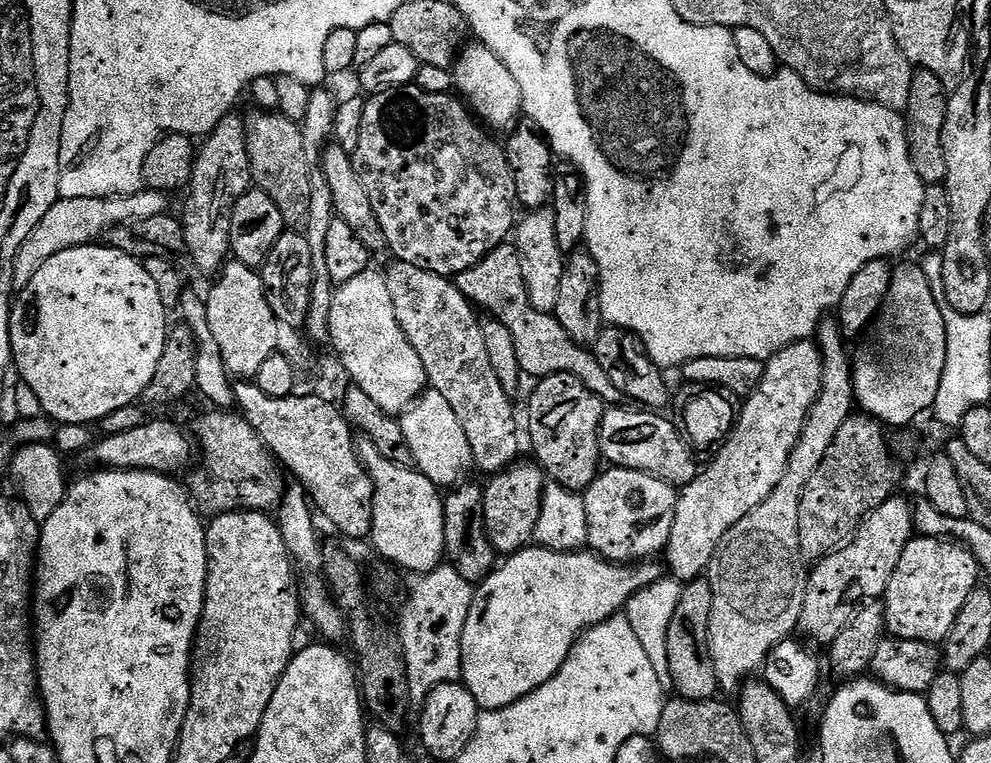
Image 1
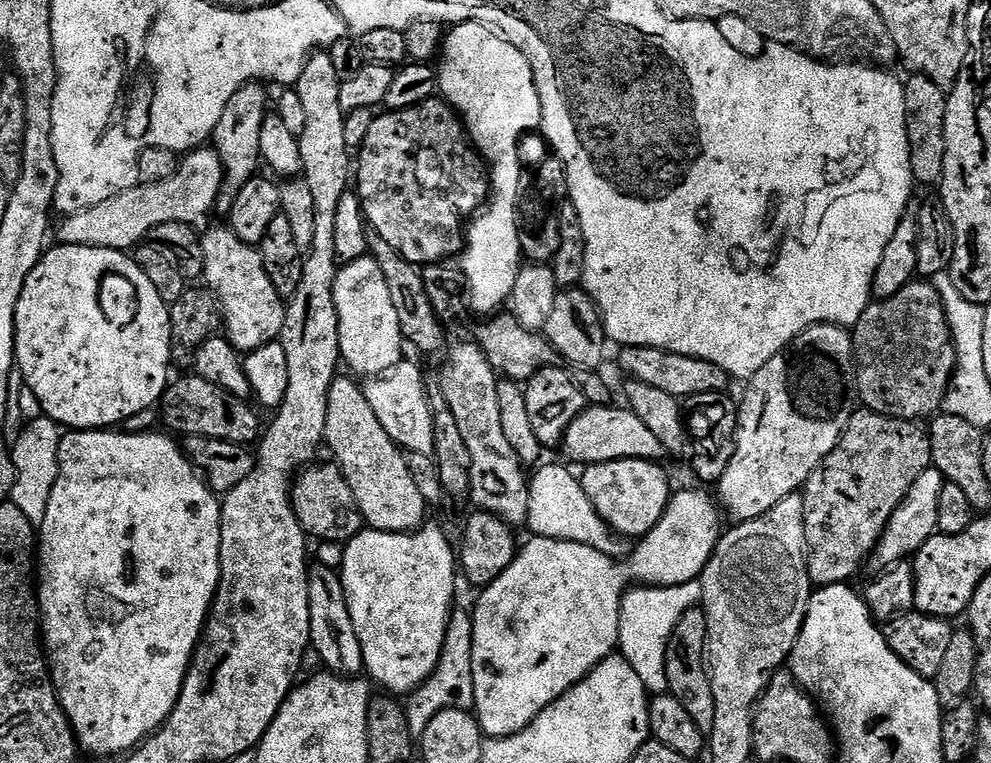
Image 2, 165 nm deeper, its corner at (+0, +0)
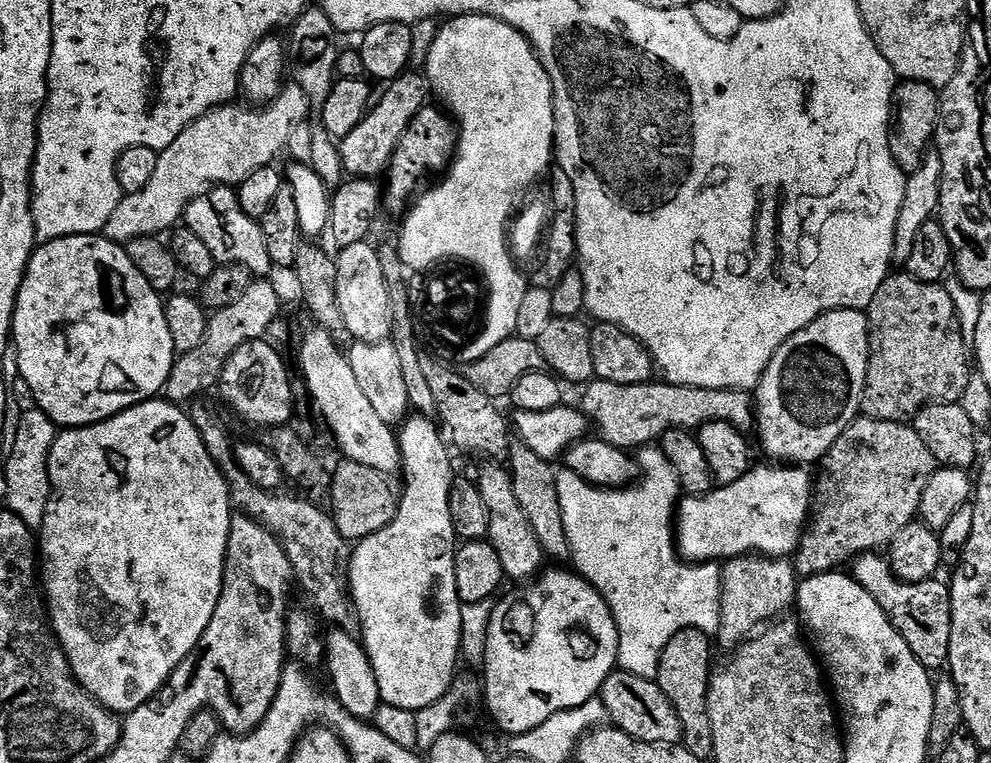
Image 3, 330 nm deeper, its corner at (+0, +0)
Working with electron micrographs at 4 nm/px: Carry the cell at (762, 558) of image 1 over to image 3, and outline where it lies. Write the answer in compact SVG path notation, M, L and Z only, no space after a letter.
M759 554L732 557L723 565L720 573L720 631L718 639L728 647L728 650L743 644L753 633L763 629L769 622L783 617L787 613L784 611L795 605L797 587L798 573L791 559Z

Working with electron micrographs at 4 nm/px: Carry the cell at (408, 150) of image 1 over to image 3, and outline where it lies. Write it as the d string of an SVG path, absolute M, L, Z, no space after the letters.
M425 106L421 112L414 114L414 122L410 122L410 126L406 126L406 134L402 134L392 155L392 161L388 163L386 173L388 185L385 183L382 188L382 208L385 213L393 212L397 218L403 217L407 213L410 201L417 195L416 187L427 176L432 176L435 172L440 171L443 173L451 165L452 158L456 154L457 125L447 111L441 110L439 107L436 107L437 109L432 107Z

